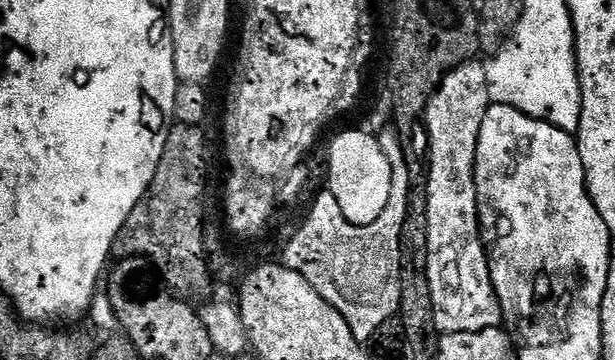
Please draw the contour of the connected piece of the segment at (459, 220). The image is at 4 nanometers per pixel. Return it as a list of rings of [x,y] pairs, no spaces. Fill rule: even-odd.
[[[474,60],[452,70],[425,109],[425,125],[429,127],[429,184],[425,187],[427,280],[431,284],[435,324],[442,335],[492,330],[503,322],[481,236],[475,188],[479,128],[490,104],[487,72],[480,61]]]

